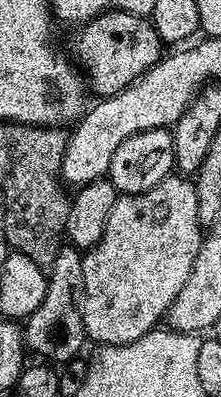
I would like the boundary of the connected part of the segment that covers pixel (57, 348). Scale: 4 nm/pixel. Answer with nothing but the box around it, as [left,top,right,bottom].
[24,246,88,362]

